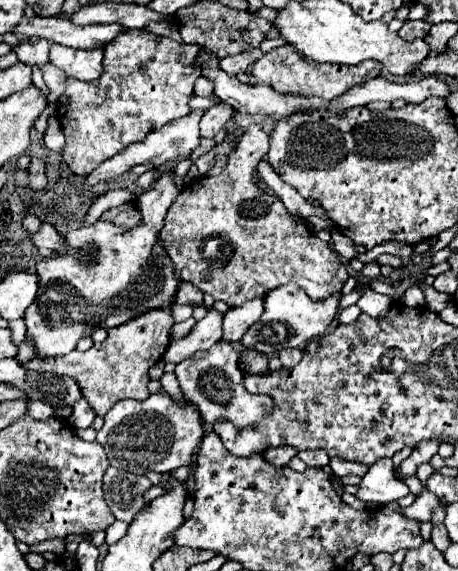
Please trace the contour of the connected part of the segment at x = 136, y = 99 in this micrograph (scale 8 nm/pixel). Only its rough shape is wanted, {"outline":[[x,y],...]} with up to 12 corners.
{"outline":[[146,30],[66,78],[56,116],[74,174],[190,112],[198,44]]}

